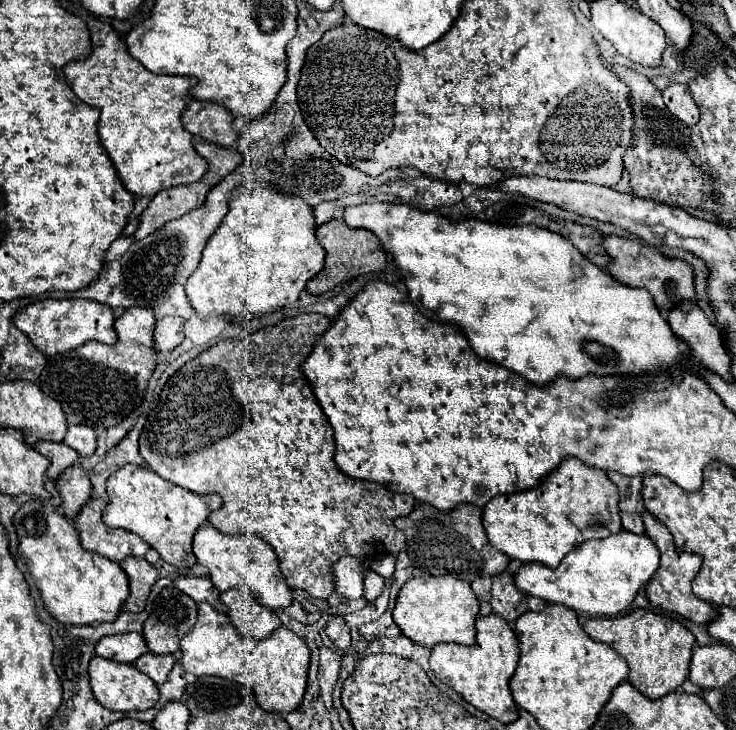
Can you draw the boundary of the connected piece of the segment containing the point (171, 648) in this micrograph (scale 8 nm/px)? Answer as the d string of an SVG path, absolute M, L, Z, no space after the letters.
M175 586L165 588L153 602L153 610L145 620L143 636L153 654L177 654L179 642L197 620L197 604L177 592Z

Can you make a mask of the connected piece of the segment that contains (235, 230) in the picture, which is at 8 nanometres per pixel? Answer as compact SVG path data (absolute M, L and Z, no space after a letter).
M247 182L233 192L231 212L209 238L199 268L185 284L185 294L199 318L225 314L231 318L231 324L243 326L251 318L261 318L283 310L285 304L293 304L305 284L323 268L323 262L325 250L315 238L313 210L301 198L281 194L273 186Z

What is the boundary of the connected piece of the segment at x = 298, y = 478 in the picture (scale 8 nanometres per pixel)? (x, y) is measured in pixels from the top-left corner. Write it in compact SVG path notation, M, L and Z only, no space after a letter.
M301 314L295 318L287 318L283 322L279 322L277 326L259 330L255 334L247 334L241 340L221 340L219 344L215 344L213 348L201 352L197 358L193 358L191 362L187 362L181 370L177 370L165 384L161 396L159 396L159 404L157 408L147 416L145 428L139 436L139 450L143 460L147 462L147 466L151 470L155 470L159 476L163 476L165 480L169 480L171 484L177 484L185 490L193 490L199 494L207 494L207 492L215 492L223 498L223 508L217 512L211 512L208 521L221 532L225 534L257 534L259 538L263 538L265 542L269 542L277 554L281 572L287 580L287 584L291 588L301 588L305 592L309 592L313 598L323 598L327 600L333 592L335 586L335 574L333 574L333 564L343 558L343 556L361 556L361 558L375 558L381 554L391 554L397 556L401 550L405 550L405 536L401 530L395 528L395 518L399 516L407 516L413 506L415 506L415 498L409 494L393 494L391 490L387 490L385 486L377 484L377 482L367 482L367 480L357 480L351 478L347 474L343 474L333 460L335 454L335 440L333 440L333 428L329 424L329 420L325 418L313 388L309 386L309 380L303 376L301 364L307 360L309 352L313 352L317 340L331 328L333 320L323 316L323 314Z

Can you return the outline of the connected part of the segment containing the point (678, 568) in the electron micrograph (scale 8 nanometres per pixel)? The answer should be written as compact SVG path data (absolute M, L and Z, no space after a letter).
M643 512L643 522L645 522L645 528L647 528L647 536L657 544L657 548L661 552L661 568L659 568L657 576L653 576L653 580L645 588L651 606L667 610L667 612L675 612L675 614L679 614L679 616L683 616L683 618L687 618L687 620L691 620L699 626L707 626L709 620L715 620L717 610L713 608L713 604L699 600L691 592L691 582L697 576L697 572L701 568L701 562L703 562L701 554L679 550L673 542L671 532L661 522L657 522L657 518L653 518L649 512Z

